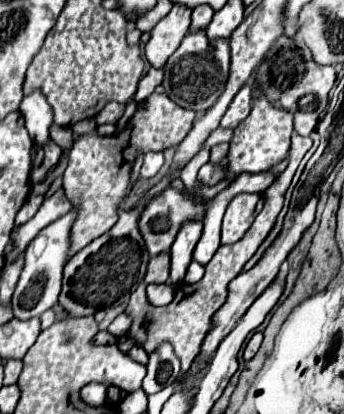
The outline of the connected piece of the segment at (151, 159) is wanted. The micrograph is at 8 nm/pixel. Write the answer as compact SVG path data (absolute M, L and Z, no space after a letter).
M152 151L146 153L146 155L144 155L144 163L142 163L142 167L140 167L140 177L142 177L142 179L154 177L154 175L160 171L162 163L164 163L164 155L162 155L162 153L152 153Z

